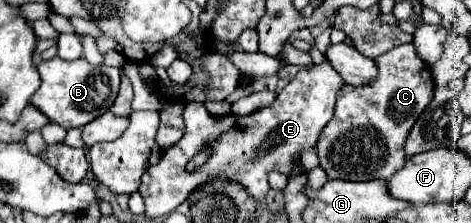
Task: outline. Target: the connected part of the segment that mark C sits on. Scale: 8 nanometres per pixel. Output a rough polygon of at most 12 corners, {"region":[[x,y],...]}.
{"region":[[412,43],[346,85],[316,153],[328,179],[388,179],[434,97]]}

